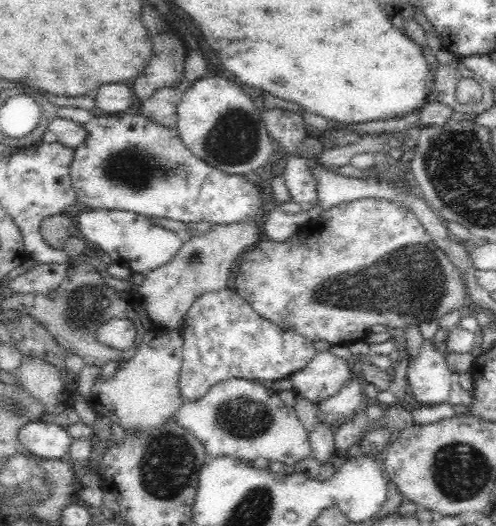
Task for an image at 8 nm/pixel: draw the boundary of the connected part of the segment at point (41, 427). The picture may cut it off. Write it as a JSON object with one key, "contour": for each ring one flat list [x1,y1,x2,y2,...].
{"contour":[[30,421,18,430,18,440,42,460,58,460,69,452,73,438,60,424]]}

